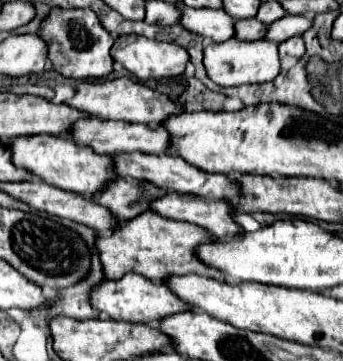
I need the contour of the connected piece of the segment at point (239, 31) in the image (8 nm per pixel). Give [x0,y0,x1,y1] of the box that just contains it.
[235,17,267,41]

